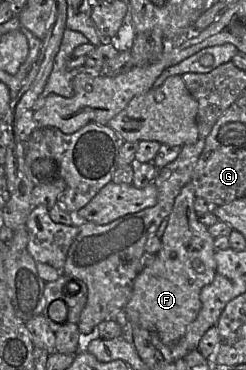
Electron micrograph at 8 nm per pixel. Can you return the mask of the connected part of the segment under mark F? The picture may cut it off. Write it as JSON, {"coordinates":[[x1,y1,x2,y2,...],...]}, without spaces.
{"coordinates":[[191,182,181,188,167,217,168,224,160,239,161,249,156,253,154,261,145,266,135,278,132,296,124,309,129,323,139,325,149,332,157,332,162,343,166,345,177,343,186,334,200,311,201,289,213,281,216,272,214,238,208,232,208,227,197,219,194,210,195,197]]}

